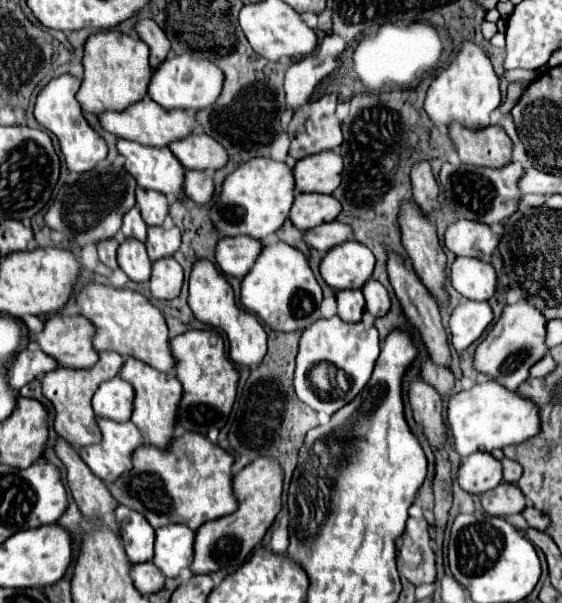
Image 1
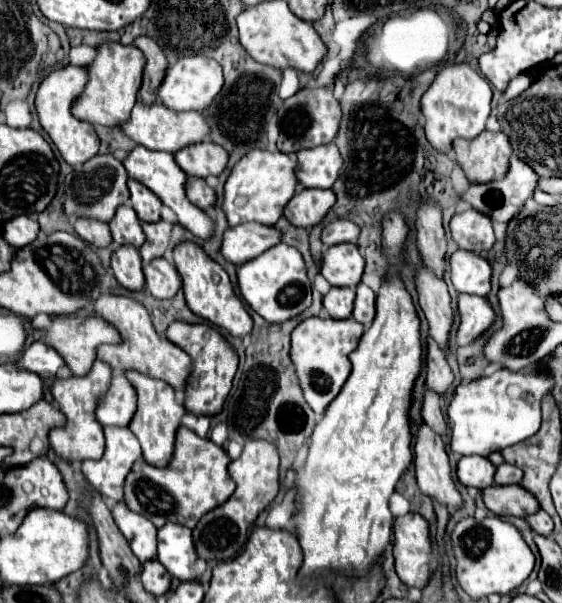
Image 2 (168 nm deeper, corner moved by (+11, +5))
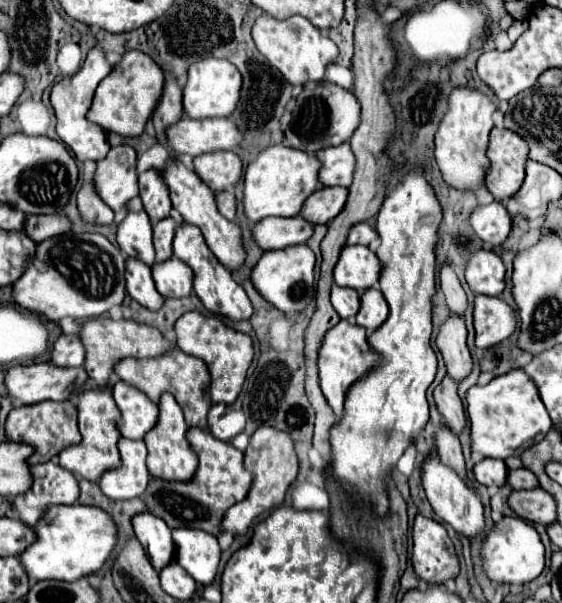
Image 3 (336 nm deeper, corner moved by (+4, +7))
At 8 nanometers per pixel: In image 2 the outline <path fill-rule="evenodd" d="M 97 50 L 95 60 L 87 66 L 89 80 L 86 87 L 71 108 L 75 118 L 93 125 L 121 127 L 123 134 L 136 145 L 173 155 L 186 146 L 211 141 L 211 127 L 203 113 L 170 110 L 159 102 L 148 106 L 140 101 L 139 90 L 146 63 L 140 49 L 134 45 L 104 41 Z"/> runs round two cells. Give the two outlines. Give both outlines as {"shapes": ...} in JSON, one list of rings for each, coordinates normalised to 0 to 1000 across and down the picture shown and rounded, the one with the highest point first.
{"shapes":[[[[185,68],[174,75],[173,93],[155,109],[158,133],[128,174],[128,191],[148,202],[190,211],[215,211],[231,197],[237,176],[247,167],[254,134],[258,93],[238,75]]],[[[249,166],[242,167],[231,197],[217,206],[215,216],[242,240],[256,242],[263,249],[301,252],[308,257],[324,245],[331,245],[331,242],[375,234],[372,227],[375,211],[361,187],[302,182],[283,169],[263,176]]]]}

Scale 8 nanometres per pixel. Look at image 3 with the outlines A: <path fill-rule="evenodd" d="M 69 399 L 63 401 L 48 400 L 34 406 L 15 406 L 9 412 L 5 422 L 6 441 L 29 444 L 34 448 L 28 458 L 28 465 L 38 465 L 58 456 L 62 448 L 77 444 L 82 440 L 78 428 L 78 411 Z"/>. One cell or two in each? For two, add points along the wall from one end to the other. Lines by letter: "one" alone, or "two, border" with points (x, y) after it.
A: one

